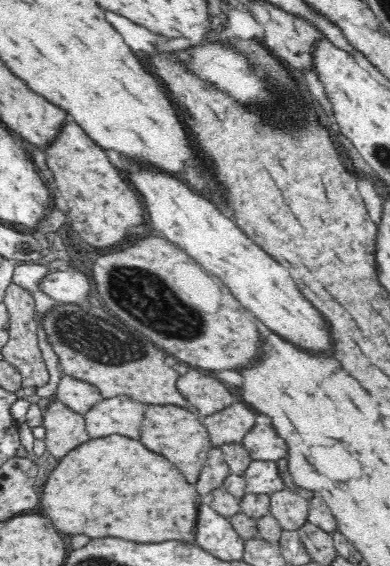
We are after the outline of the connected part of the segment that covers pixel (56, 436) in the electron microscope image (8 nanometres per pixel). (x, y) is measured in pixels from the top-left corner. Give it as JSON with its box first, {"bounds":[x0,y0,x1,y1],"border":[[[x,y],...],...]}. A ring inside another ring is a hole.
{"bounds":[42,399,90,460],"border":[[[58,399],[51,401],[43,412],[42,425],[46,428],[46,450],[58,460],[90,439],[84,415],[71,410]]]}

